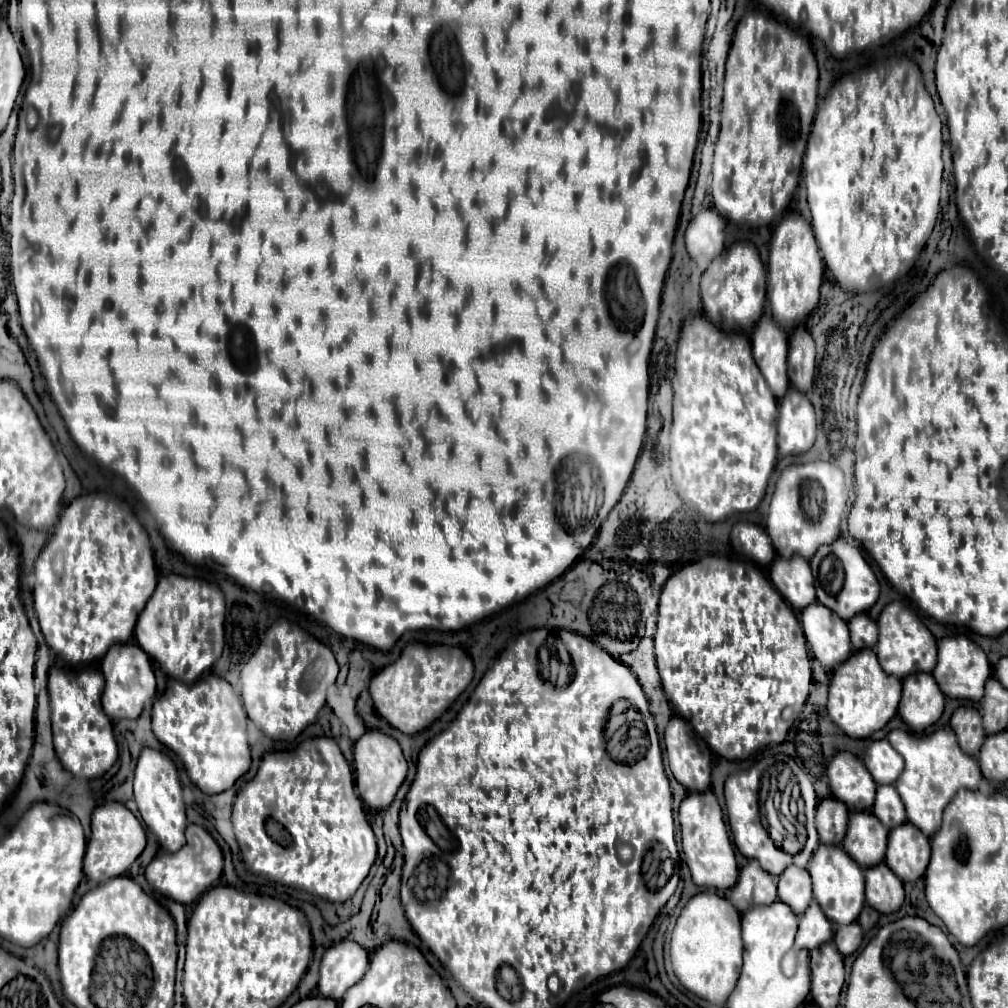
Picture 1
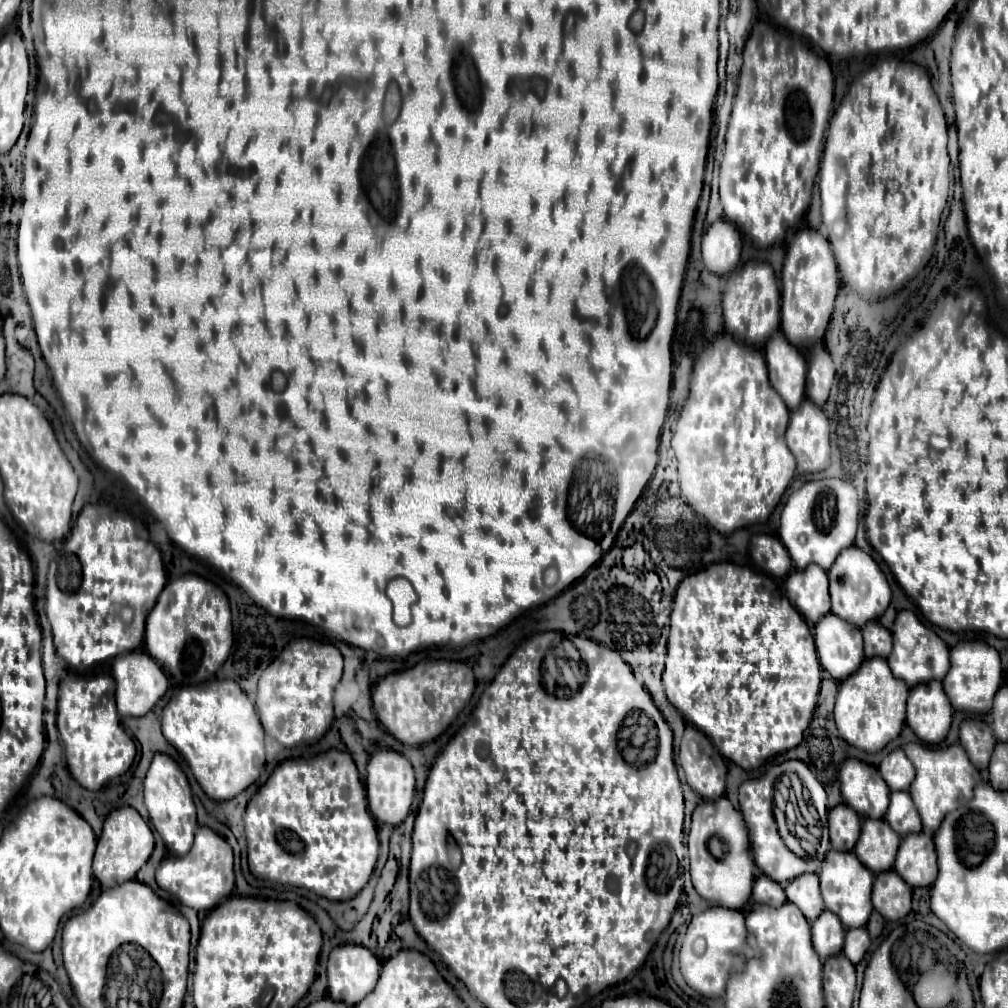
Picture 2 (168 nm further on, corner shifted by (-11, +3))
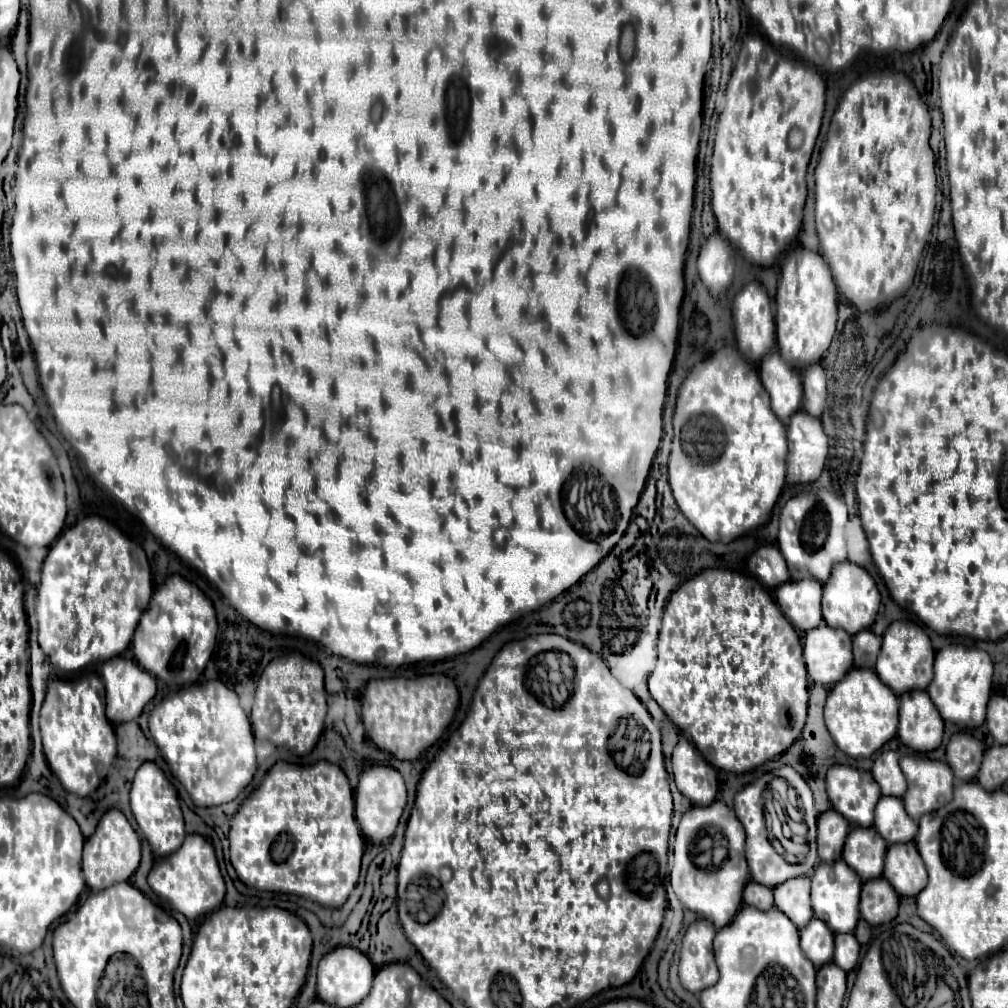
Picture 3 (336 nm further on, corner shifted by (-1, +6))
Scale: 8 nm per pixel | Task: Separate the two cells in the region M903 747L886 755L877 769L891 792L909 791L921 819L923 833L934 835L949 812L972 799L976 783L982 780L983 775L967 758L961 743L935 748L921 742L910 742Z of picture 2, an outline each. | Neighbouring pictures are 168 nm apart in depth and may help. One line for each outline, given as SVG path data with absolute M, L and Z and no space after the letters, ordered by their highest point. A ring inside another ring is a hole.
M910 742L903 747L915 769L915 778L909 789L910 797L921 819L923 833L934 835L949 812L957 810L958 806L972 799L976 783L982 780L983 775L967 758L961 743L948 748L935 748L921 742Z
M896 748L881 760L877 766L883 781L890 787L891 792L909 791L910 785L915 778L915 769L906 757L903 748Z

